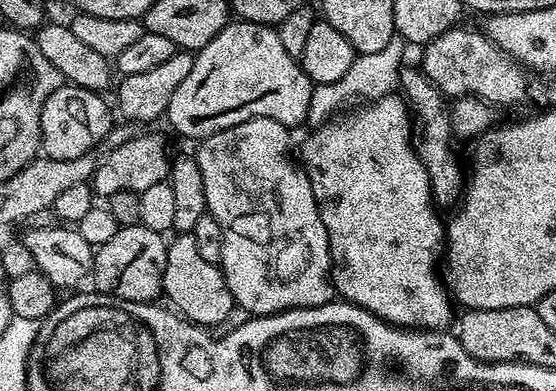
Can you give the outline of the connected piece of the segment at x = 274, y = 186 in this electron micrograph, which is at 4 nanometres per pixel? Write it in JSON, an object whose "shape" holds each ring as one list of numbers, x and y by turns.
{"shape":[[250,118,249,120,245,120,241,124,233,124,233,128,225,128,221,132,217,132,213,136,209,136,208,138,202,139,198,143,199,146,199,154,197,153,197,161,199,164,200,172,201,172,201,181,204,185,204,200,206,202,206,213,212,214,217,220,217,224,221,224,221,228,223,229,223,261,221,263,221,269,223,271,223,278,227,282,227,287,229,288,229,292,235,298,235,305,241,311,248,310,246,313,251,316,262,316,264,314,279,314,282,310,296,310,297,308,309,308,310,306,320,306,321,304,325,304,326,302,332,301,333,298,333,287,331,284,331,253,329,252,329,240,327,239,327,233,325,232,325,224,321,220,321,216,319,215,319,205,317,204,317,200,313,196,313,186,309,184,309,180,307,179,307,171,303,169,302,165,298,161,295,162,291,159,291,138,289,135,288,127,282,126,277,120,269,120,268,118]]}

